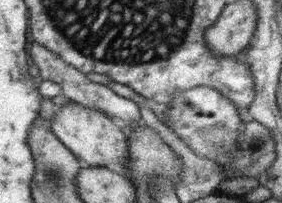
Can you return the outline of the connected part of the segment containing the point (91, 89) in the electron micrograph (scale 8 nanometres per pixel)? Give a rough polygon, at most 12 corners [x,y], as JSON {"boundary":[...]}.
{"boundary":[[32,43],[32,65],[79,105],[142,125],[139,108]]}

